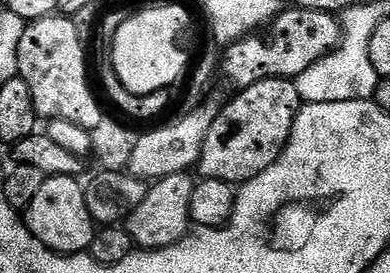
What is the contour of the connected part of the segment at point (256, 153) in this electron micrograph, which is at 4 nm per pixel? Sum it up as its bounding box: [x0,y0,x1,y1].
[199,78,303,184]

